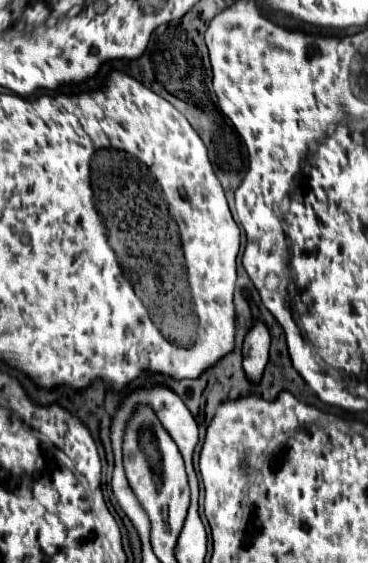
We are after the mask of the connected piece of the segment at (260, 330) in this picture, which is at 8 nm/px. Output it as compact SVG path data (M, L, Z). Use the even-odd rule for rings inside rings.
M259 320L245 336L243 344L243 370L251 384L259 384L269 358L269 330Z

